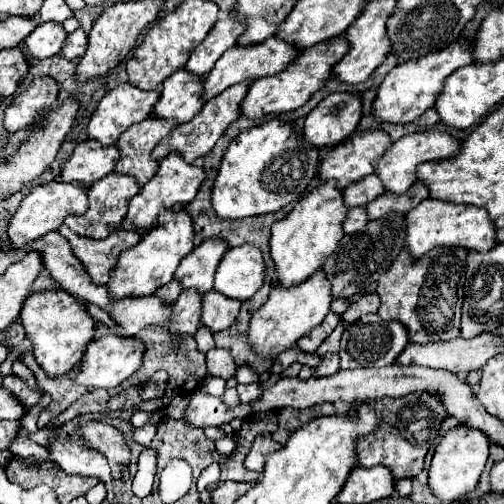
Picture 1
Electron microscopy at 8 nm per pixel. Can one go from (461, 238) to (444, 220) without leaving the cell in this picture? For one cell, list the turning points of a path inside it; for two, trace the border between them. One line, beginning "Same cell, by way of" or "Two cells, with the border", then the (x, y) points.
Same cell, by way of (454, 232)

